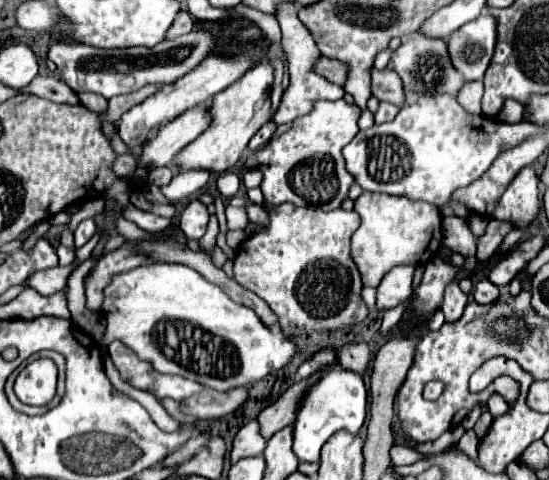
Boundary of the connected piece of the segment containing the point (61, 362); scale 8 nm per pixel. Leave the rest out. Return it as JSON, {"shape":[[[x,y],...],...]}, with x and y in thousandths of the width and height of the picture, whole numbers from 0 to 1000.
{"shape":[[[78,733],[82,746],[93,746],[104,767],[107,767],[107,813],[115,817],[115,804],[118,804],[118,746],[107,738],[107,733]]]}

